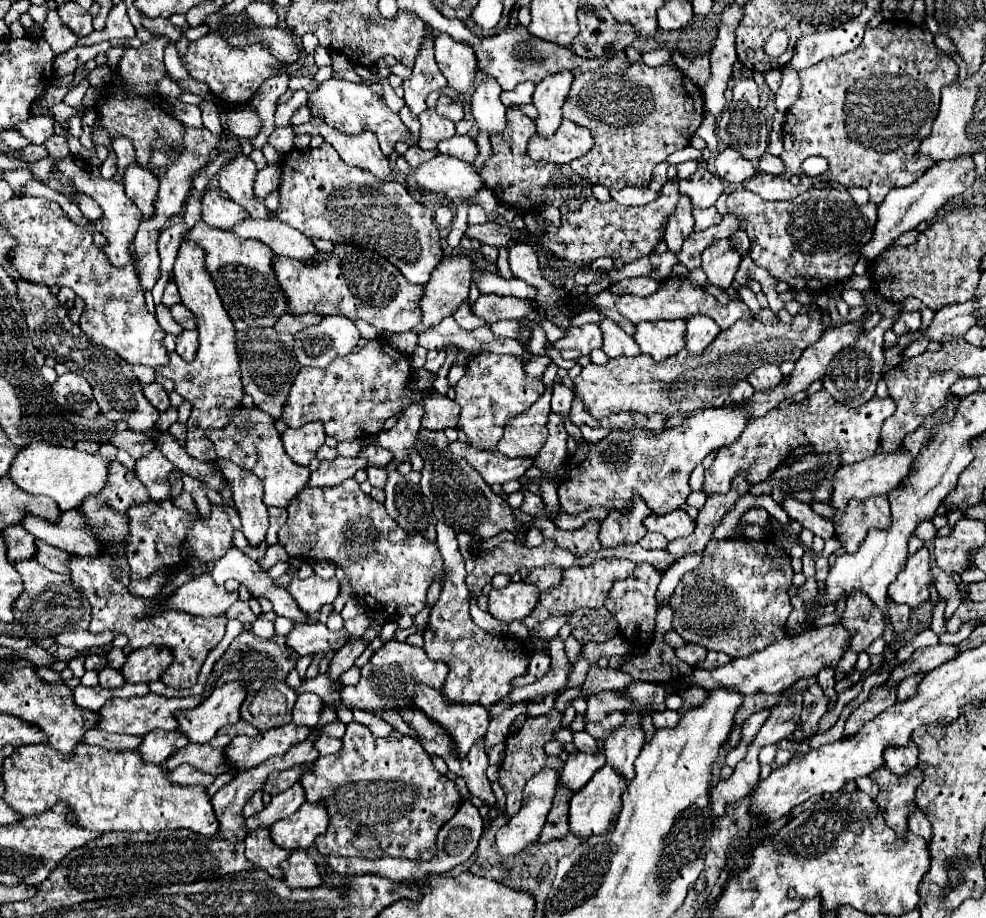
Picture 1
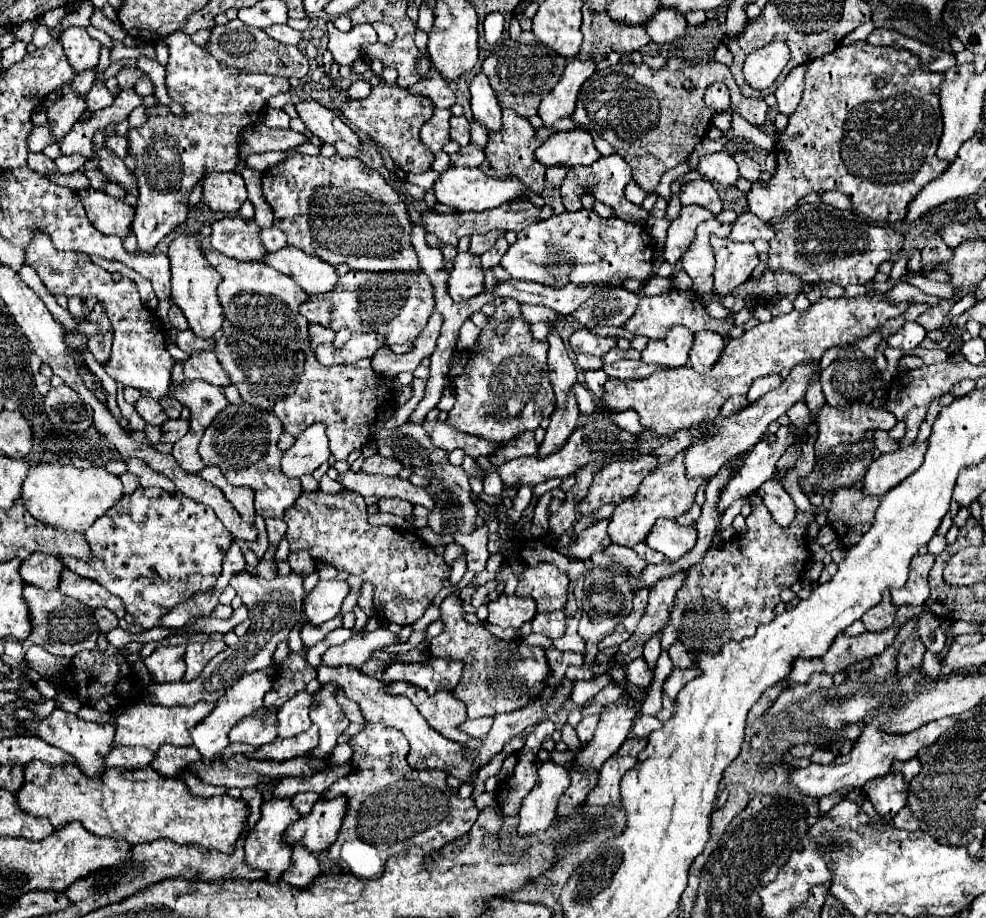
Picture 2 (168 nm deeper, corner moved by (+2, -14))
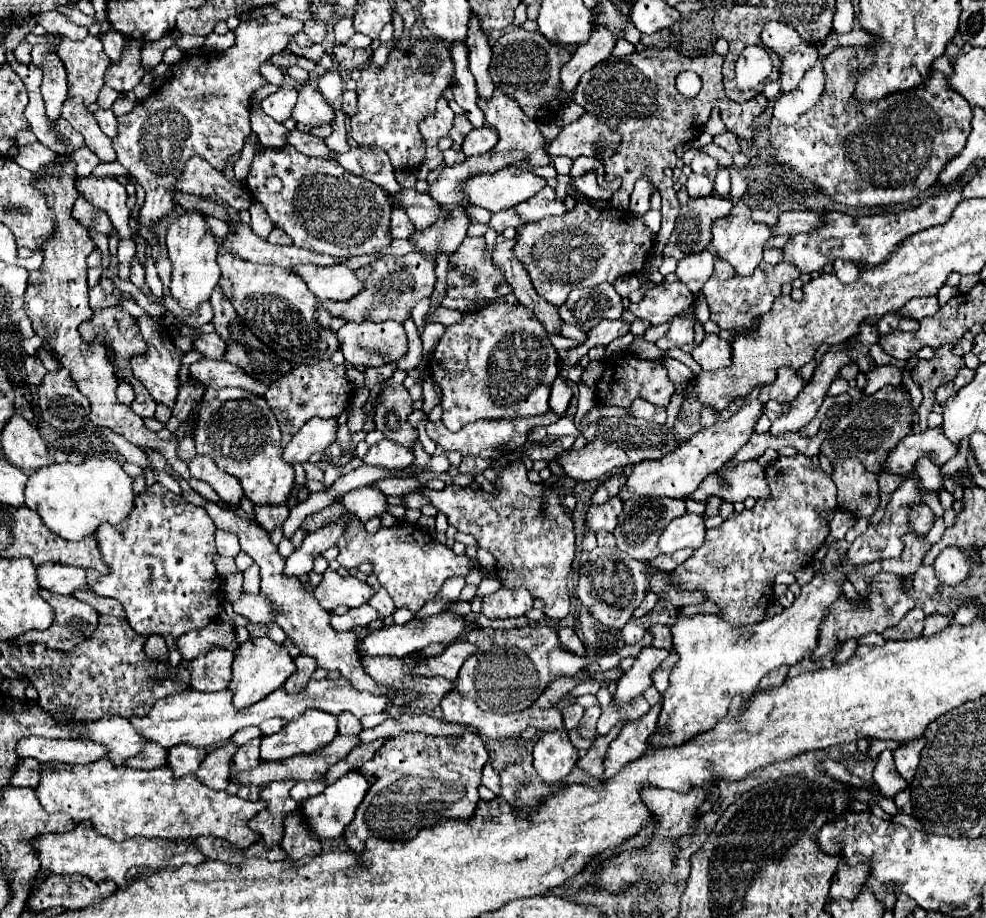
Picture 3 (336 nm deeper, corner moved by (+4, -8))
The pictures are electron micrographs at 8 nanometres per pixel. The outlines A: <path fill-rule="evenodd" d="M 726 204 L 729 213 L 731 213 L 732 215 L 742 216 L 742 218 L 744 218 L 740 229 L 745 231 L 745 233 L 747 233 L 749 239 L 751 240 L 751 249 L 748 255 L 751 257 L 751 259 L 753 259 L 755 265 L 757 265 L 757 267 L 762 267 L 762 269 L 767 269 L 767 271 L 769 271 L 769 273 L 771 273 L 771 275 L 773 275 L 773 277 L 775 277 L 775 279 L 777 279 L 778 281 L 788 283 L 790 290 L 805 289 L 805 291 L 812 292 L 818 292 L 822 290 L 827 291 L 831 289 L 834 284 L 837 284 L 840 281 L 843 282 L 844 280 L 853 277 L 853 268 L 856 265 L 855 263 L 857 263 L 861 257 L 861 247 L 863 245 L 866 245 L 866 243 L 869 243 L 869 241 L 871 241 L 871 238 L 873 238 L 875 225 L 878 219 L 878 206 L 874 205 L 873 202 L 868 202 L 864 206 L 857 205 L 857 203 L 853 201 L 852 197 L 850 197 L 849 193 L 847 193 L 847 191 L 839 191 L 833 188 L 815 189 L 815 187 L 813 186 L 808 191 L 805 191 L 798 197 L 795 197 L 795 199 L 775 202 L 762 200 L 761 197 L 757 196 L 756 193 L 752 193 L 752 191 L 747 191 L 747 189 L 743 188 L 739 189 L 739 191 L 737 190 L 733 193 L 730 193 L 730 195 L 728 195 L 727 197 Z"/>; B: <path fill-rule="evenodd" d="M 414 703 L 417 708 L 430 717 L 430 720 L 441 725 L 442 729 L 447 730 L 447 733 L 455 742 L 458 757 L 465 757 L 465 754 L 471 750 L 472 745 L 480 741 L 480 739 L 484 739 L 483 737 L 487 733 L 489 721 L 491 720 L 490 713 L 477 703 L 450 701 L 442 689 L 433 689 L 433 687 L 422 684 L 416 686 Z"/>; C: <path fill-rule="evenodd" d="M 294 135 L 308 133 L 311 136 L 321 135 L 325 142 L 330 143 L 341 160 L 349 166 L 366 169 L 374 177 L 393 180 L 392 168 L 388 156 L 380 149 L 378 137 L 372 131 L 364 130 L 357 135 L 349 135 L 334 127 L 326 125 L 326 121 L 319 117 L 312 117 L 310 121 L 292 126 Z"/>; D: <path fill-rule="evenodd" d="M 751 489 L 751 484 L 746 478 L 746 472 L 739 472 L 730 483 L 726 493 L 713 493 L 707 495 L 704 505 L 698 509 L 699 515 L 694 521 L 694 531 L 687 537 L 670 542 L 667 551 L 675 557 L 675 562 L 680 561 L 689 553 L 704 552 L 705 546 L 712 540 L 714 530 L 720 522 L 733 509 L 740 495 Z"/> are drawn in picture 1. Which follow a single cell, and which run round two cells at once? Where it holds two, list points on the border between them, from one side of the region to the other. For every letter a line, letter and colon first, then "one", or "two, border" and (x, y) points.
A: one
B: one
C: one
D: one

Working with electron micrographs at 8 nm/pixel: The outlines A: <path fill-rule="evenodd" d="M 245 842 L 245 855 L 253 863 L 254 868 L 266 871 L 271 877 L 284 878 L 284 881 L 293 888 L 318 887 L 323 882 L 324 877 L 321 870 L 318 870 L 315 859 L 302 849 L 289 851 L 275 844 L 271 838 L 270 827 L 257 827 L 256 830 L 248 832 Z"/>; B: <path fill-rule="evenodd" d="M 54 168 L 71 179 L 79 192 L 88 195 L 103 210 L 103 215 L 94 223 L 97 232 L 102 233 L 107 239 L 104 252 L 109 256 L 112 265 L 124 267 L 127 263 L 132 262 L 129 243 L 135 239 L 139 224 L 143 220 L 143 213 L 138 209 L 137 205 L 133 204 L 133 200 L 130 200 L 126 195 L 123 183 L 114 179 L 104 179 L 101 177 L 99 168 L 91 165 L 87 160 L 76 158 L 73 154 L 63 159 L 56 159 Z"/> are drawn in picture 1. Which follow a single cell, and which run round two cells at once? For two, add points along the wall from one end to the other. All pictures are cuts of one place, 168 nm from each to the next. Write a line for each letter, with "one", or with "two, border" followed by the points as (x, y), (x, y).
A: two, border (292, 851), (280, 865), (284, 877)
B: one

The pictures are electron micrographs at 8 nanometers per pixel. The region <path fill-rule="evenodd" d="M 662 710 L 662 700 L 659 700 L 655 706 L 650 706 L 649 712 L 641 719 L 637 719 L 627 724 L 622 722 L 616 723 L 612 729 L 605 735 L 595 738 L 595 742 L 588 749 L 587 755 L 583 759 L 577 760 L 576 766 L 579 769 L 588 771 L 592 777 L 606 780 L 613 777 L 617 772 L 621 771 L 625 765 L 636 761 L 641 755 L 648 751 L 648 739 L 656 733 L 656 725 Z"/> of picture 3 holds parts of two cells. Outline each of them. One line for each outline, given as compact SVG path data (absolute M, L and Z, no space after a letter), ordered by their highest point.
M662 700L655 706L650 706L649 712L641 719L624 724L624 727L611 741L609 750L603 762L603 779L613 777L625 765L636 761L648 751L648 739L656 733L656 725L662 710Z
M622 722L616 723L607 734L597 736L593 745L588 749L587 755L583 759L579 758L577 760L576 766L579 769L588 771L592 777L603 780L603 762L609 750L610 743L613 739L616 739L623 727L624 724Z

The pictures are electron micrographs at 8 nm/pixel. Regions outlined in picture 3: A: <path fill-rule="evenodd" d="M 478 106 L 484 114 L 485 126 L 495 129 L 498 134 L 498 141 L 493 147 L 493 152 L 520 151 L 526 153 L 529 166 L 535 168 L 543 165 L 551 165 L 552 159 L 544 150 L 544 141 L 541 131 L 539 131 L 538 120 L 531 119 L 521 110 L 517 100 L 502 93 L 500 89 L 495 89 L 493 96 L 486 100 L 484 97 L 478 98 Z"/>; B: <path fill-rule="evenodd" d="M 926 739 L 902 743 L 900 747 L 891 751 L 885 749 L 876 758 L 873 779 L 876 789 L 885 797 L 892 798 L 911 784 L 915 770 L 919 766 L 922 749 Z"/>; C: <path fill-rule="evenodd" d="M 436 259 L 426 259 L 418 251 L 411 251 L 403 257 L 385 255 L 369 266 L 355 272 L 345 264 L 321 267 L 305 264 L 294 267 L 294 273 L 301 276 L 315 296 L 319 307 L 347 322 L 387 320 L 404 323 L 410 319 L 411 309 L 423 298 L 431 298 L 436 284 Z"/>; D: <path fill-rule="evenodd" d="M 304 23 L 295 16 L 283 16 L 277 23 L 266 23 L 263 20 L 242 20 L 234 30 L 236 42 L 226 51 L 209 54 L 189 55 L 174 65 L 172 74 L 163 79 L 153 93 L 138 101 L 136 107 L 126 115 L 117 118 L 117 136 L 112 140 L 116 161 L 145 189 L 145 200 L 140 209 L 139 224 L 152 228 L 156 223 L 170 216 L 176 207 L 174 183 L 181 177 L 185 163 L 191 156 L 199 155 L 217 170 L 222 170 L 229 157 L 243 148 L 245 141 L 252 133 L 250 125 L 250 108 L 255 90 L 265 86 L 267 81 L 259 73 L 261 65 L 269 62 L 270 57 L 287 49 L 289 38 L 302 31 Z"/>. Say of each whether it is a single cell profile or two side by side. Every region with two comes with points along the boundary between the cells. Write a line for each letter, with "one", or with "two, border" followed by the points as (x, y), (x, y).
A: one
B: two, border (892, 751), (894, 767), (908, 783)
C: two, border (354, 272), (363, 283), (363, 287), (357, 294), (344, 301), (324, 300), (319, 302)
D: one

